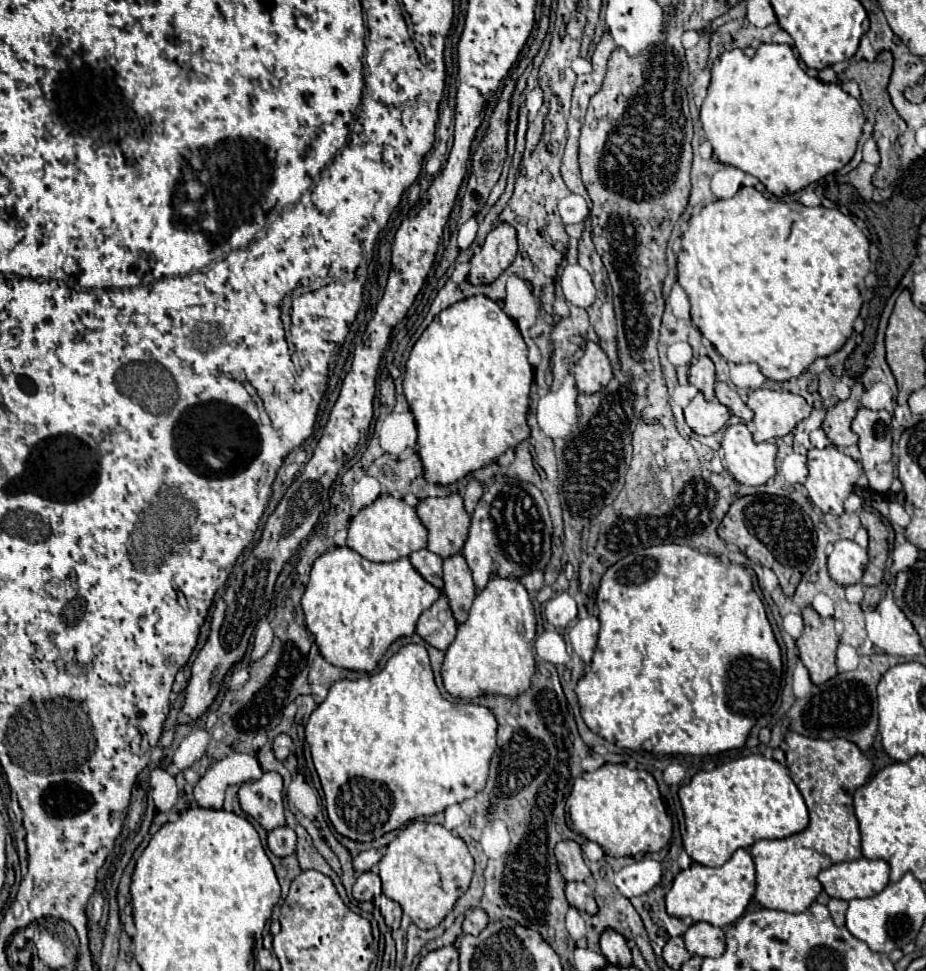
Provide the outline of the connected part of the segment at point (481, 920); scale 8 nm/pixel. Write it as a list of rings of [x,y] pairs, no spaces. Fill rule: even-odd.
[[[473,908],[465,914],[465,920],[463,920],[463,932],[465,934],[471,934],[471,936],[477,936],[485,926],[487,926],[487,914],[481,910],[481,908]]]

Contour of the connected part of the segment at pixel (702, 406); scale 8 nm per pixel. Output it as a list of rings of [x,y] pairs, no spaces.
[[[701,392],[689,402],[689,406],[683,412],[685,412],[685,420],[687,420],[689,428],[701,436],[715,434],[717,430],[721,430],[725,426],[725,422],[731,416],[729,410],[721,402],[717,402],[717,400],[707,402]]]

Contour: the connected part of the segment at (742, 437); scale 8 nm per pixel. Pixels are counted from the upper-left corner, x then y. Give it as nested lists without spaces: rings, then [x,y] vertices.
[[[735,424],[725,430],[721,450],[725,468],[745,486],[761,486],[775,476],[775,444],[755,444],[745,424]]]

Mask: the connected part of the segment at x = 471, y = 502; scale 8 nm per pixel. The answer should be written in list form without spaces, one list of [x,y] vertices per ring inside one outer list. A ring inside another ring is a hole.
[[[469,482],[469,484],[467,484],[467,488],[465,488],[465,496],[463,496],[467,514],[471,514],[471,512],[475,510],[475,506],[477,506],[479,498],[481,498],[481,484],[479,484],[479,482]]]

